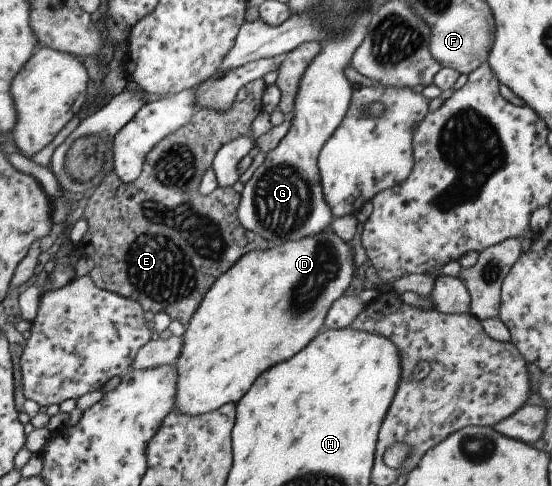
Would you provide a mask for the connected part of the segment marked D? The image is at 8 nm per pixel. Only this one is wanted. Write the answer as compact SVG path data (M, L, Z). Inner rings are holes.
M328 227L316 236L300 240L284 241L284 244L244 254L218 278L202 298L182 334L180 354L172 368L176 370L176 396L172 398L172 410L189 419L202 416L224 404L235 404L256 380L256 376L268 368L283 362L299 352L322 330L322 322L330 304L350 286L356 274L352 260L352 248L342 244Z

